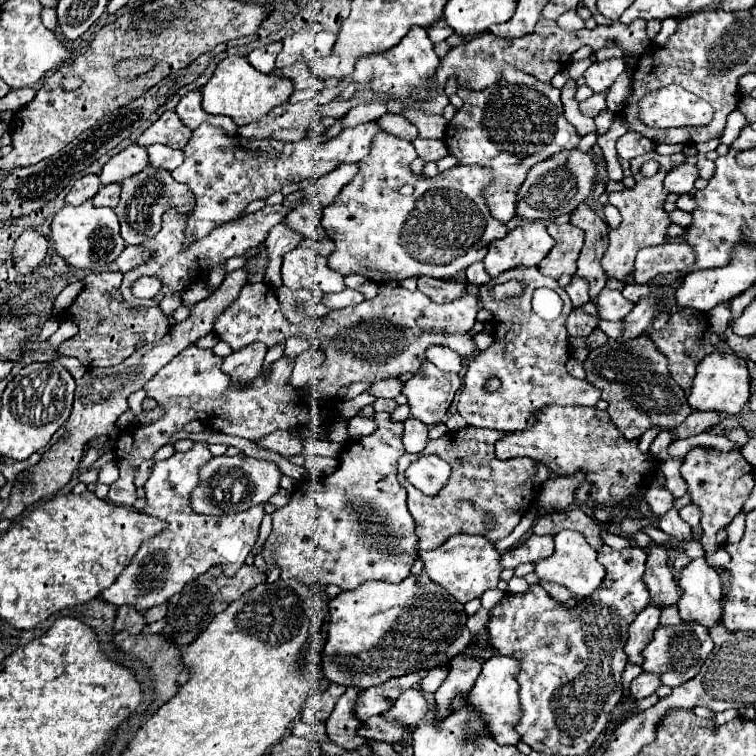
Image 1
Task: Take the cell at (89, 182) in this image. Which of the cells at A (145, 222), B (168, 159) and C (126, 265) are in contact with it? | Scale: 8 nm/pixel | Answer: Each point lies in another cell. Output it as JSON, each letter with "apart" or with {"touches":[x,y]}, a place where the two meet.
{"A":"apart","B":"apart","C":"apart"}

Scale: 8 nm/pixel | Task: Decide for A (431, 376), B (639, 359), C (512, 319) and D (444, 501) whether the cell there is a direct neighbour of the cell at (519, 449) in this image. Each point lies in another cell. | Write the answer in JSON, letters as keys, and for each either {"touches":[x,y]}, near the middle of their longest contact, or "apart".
{"A":"apart","B":{"touches":[618,428]},"C":{"touches":[549,406]},"D":{"touches":[522,456]}}

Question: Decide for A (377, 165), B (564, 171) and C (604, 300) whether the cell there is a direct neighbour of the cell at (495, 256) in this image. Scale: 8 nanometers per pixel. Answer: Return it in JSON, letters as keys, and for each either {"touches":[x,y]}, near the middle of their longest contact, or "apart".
{"A":{"touches":[491,242]},"B":{"touches":[537,219]},"C":"apart"}

